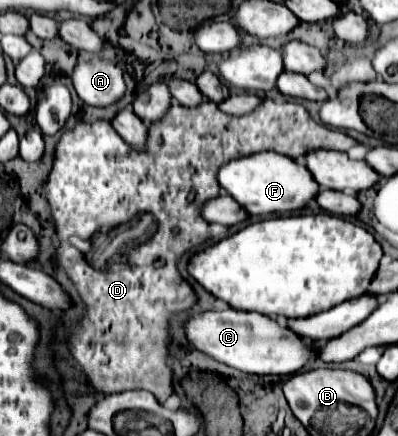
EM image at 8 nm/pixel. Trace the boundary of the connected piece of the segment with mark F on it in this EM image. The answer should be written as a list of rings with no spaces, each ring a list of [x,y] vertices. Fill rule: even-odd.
[[[259,151],[255,155],[245,155],[223,163],[217,171],[217,181],[249,215],[271,215],[301,209],[319,191],[319,185],[311,179],[305,165],[299,165],[291,157],[275,151]]]

